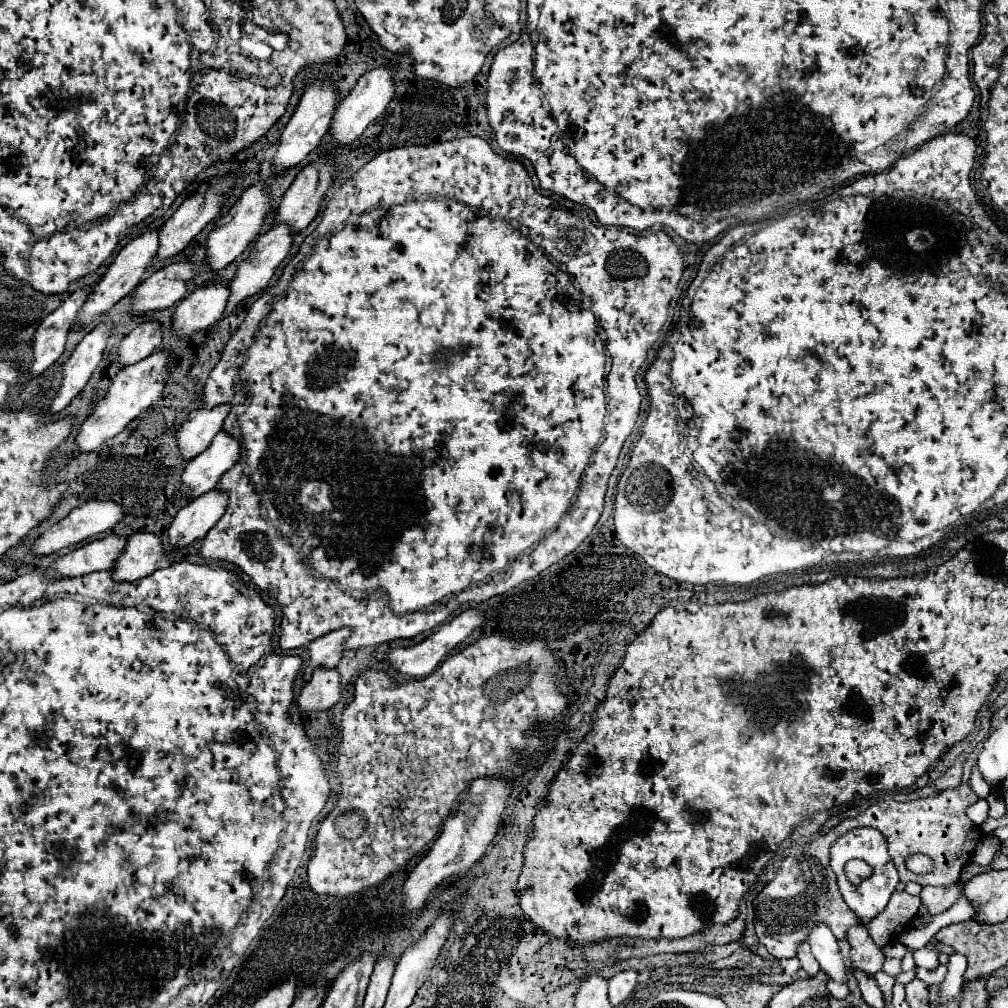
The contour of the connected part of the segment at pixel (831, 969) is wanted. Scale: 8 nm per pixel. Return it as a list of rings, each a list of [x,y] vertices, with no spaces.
[[[816,924],[812,928],[812,934],[808,938],[808,944],[812,948],[814,958],[818,960],[822,972],[840,984],[848,982],[848,966],[844,964],[844,956],[840,954],[838,948],[838,940],[836,936],[830,932],[830,928],[826,928],[826,924]]]

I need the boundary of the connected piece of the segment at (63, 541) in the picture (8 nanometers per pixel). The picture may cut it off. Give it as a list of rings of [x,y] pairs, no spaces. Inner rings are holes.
[[[90,500],[74,508],[66,518],[46,530],[34,544],[34,554],[54,554],[62,548],[84,542],[112,530],[124,518],[124,508],[112,500]]]

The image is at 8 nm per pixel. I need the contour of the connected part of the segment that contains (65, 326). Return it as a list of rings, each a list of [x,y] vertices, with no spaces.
[[[78,288],[60,304],[60,308],[56,308],[38,324],[34,336],[34,362],[28,372],[30,376],[42,374],[52,362],[56,362],[62,356],[68,330],[74,326],[78,310],[82,308],[88,296],[88,288]]]

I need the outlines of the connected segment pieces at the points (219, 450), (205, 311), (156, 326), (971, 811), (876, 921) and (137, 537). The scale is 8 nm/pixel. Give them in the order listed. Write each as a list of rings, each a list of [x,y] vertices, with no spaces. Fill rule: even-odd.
[[[220,430],[212,444],[192,458],[182,474],[182,492],[186,496],[200,496],[220,482],[222,474],[228,472],[240,460],[240,442],[226,430]]]
[[[210,280],[204,286],[188,294],[174,312],[174,328],[182,336],[190,336],[196,330],[206,330],[222,318],[230,298],[228,282]]]
[[[146,320],[146,322],[138,324],[120,342],[120,348],[118,348],[120,364],[128,366],[128,364],[138,362],[138,360],[150,356],[150,352],[154,352],[156,348],[160,348],[160,344],[162,344],[162,322]]]
[[[986,800],[974,802],[974,804],[968,808],[966,814],[970,816],[970,820],[972,820],[976,826],[980,826],[980,824],[986,820],[986,816],[988,816],[988,802],[986,802]]]
[[[894,892],[890,896],[888,906],[874,916],[870,922],[862,924],[876,946],[884,948],[886,944],[894,942],[912,922],[920,908],[920,896],[910,896],[906,892]]]
[[[138,532],[128,538],[126,552],[122,552],[120,560],[114,562],[114,580],[134,582],[138,578],[150,576],[160,568],[168,568],[172,562],[172,554],[164,550],[162,536],[152,532]]]

